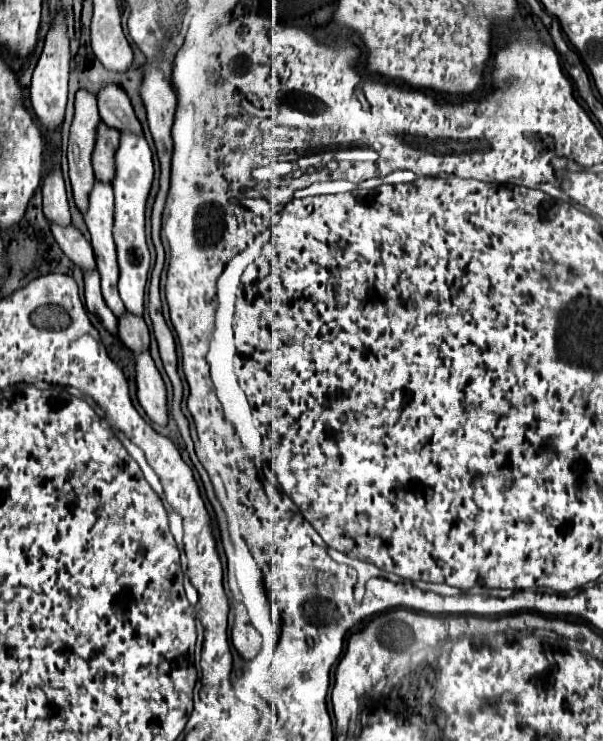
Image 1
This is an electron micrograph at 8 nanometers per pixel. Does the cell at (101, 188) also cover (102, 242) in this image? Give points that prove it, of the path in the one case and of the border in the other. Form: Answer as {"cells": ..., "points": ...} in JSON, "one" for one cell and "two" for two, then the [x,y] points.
{"cells":"one","points":[[97,228]]}

